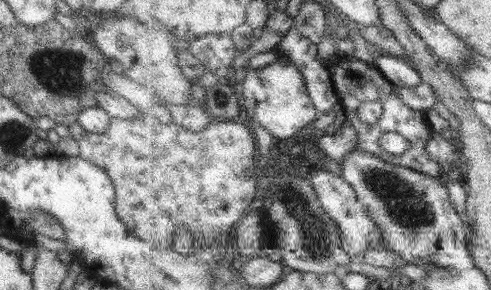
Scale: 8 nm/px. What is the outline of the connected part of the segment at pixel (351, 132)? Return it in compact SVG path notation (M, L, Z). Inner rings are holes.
M346 118L344 126L337 129L332 135L323 135L316 142L316 146L320 148L327 157L337 162L342 162L344 158L356 150L358 147L358 132Z

